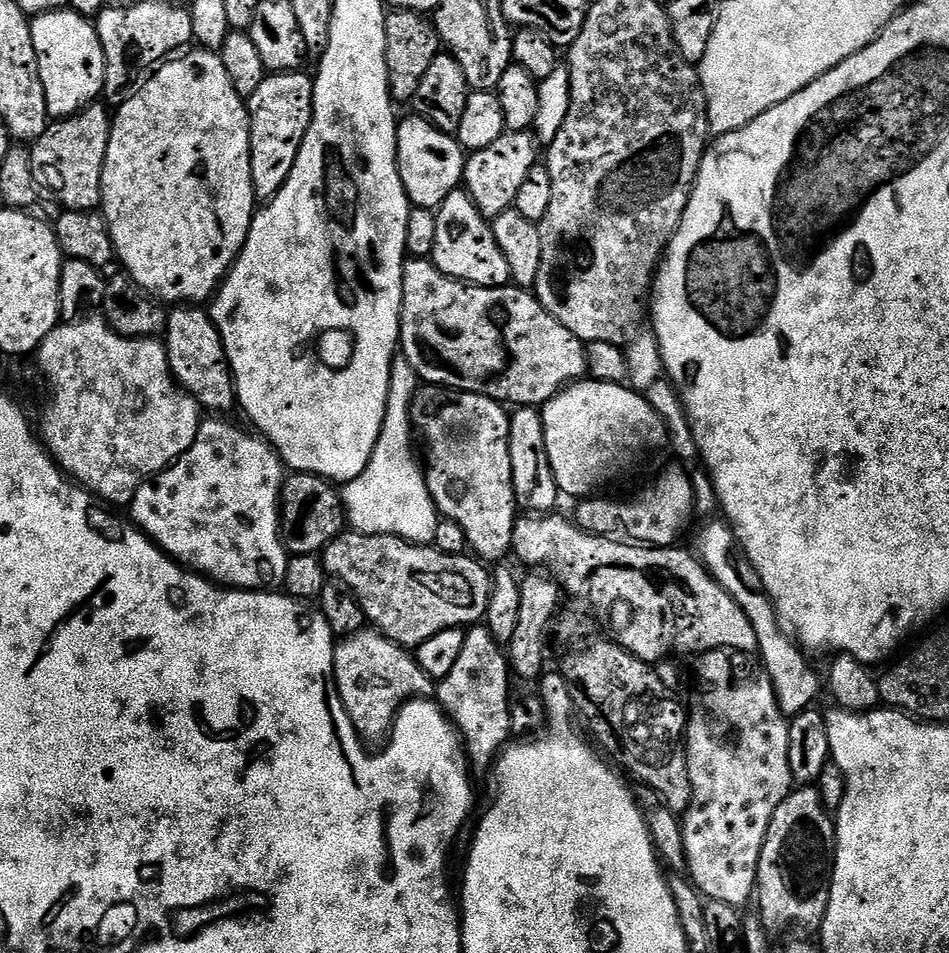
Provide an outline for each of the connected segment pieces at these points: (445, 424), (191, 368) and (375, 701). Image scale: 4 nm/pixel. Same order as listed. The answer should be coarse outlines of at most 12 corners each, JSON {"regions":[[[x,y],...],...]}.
{"regions":[[[424,386],[412,422],[437,513],[481,561],[518,519],[509,409]],[[203,307],[169,311],[173,378],[212,414],[237,407],[224,343]],[[375,630],[336,644],[354,730],[387,741],[397,712],[434,692],[415,655]]]}

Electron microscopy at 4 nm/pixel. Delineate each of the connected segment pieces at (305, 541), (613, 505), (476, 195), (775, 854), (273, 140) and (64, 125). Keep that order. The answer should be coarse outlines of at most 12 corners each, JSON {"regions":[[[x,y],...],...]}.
{"regions":[[[292,472],[280,489],[282,539],[314,556],[346,528],[335,483]],[[664,468],[629,500],[579,501],[591,536],[671,548],[696,508],[692,480]],[[505,130],[465,159],[462,184],[483,216],[515,205],[538,162],[531,131]],[[819,787],[774,810],[756,871],[769,933],[819,929],[836,822]],[[307,71],[265,75],[247,97],[250,170],[267,202],[312,121]],[[93,102],[31,145],[41,193],[101,207],[112,116]]]}

